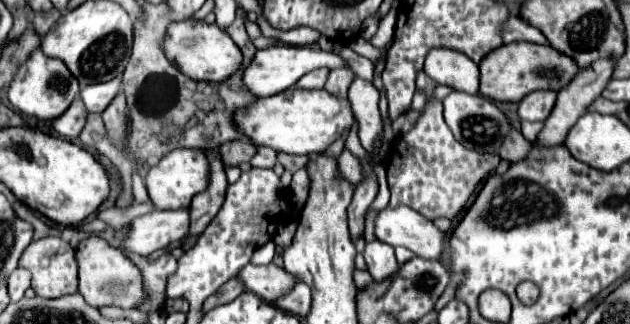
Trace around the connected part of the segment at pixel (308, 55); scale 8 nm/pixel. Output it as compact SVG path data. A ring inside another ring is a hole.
M274 45L274 47L260 49L254 53L250 65L242 73L242 79L244 79L244 85L248 87L248 91L252 91L252 95L270 97L270 95L276 95L280 91L286 91L288 87L294 87L304 73L310 73L318 67L336 69L336 67L348 67L348 65L340 55L334 55L328 51L294 47L294 45Z

